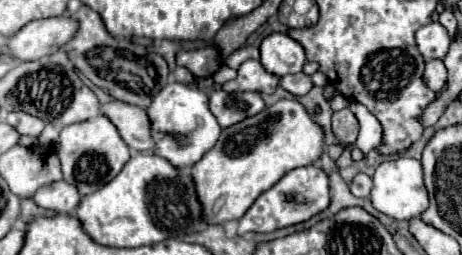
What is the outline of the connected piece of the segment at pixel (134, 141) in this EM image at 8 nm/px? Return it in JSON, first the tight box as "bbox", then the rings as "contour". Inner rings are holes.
{"bbox":[102,100,154,150],"contour":[[[114,100],[110,104],[104,104],[102,112],[112,120],[112,124],[118,128],[120,136],[132,150],[154,150],[154,138],[150,134],[150,116],[146,116],[146,108]]]}

